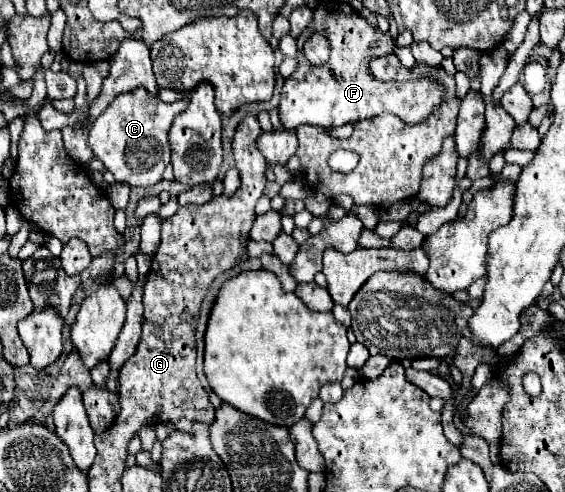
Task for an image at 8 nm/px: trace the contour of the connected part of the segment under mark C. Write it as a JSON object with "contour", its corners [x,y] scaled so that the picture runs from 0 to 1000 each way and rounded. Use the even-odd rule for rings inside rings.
{"contour":[[[248,177],[237,189],[216,189],[209,193],[188,226],[159,254],[159,283],[156,299],[166,307],[166,315],[184,331],[191,348],[198,348],[202,364],[209,372],[227,372],[230,380],[269,380],[287,368],[287,352],[294,335],[301,331],[301,295],[297,295],[297,262],[315,230],[322,230],[333,217],[333,205],[315,205],[315,209],[290,209],[280,197],[265,193],[255,177]]]}

